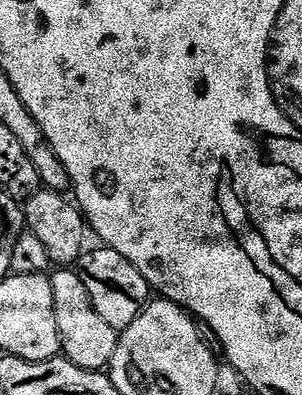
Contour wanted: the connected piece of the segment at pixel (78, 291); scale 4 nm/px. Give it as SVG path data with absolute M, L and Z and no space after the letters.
M54 269L49 283L64 357L84 370L104 371L115 356L119 331L111 328L111 324L107 324L107 320L103 320L103 316L95 312L95 304L91 304L91 296L76 269Z

